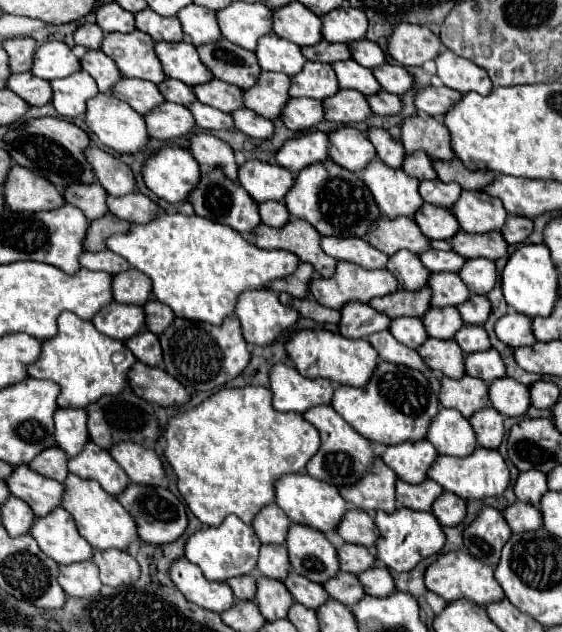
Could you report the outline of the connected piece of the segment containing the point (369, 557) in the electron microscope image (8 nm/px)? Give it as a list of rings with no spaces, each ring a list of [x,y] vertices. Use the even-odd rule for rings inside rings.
[[[345,544],[339,550],[339,562],[341,562],[341,570],[349,572],[349,574],[361,574],[369,568],[375,568],[377,558],[371,550],[357,546],[357,544]]]

